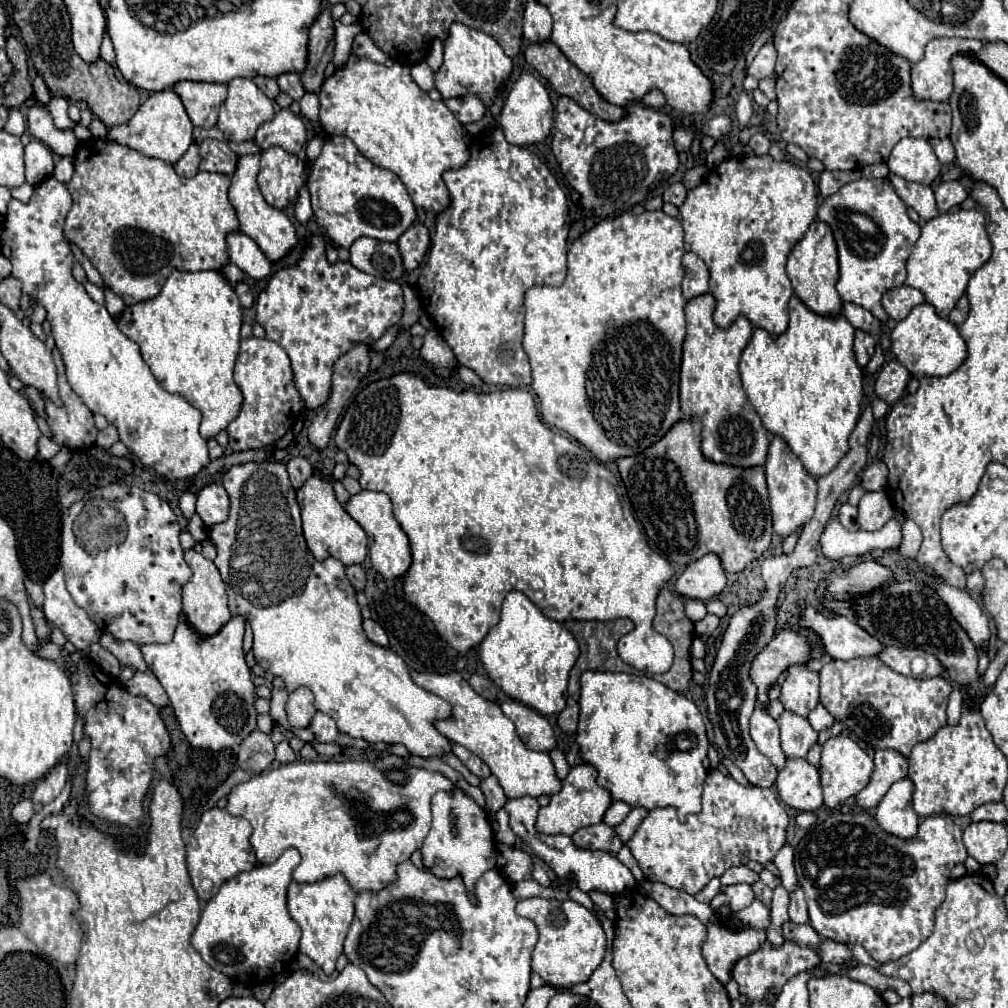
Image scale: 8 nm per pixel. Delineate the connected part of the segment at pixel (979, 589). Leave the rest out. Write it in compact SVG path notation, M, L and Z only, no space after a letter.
M973 571L967 575L967 591L971 595L979 595L983 599L983 587L985 587L985 577L981 571Z

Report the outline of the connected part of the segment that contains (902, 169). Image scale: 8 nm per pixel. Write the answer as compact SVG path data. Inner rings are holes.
M915 137L901 139L893 147L887 165L893 175L921 185L931 185L941 173L941 163L937 161L931 143Z

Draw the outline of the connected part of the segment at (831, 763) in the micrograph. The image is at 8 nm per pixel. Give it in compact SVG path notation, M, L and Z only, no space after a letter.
M837 735L823 745L819 771L821 771L825 807L833 811L839 805L843 805L847 799L855 797L861 789L865 789L865 785L869 785L869 777L873 775L873 759L851 737Z

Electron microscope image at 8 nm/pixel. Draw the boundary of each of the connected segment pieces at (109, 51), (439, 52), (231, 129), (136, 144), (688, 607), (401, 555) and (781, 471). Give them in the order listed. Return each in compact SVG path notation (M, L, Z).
M105 33L105 39L103 39L103 45L101 45L101 59L109 65L115 63L115 51L113 51L113 45L109 41L109 35Z
M434 39L429 45L426 62L436 73L443 62L443 42L439 39Z
M237 77L229 83L229 95L223 103L227 115L219 115L217 127L227 141L251 141L257 127L271 121L275 115L271 99L245 77Z
M165 89L159 93L151 93L151 97L139 107L139 111L127 123L111 127L107 139L117 141L119 145L127 145L147 157L155 157L175 165L185 155L189 145L193 145L191 131L193 131L193 125L185 113L185 107L179 95L173 93L171 89Z
M687 599L687 603L685 603L685 613L687 613L687 617L689 617L691 621L701 621L701 619L707 615L703 601L695 601L695 599Z
M361 491L361 493L357 493L349 499L345 509L363 527L363 531L369 537L367 547L369 547L369 559L371 559L373 569L379 571L385 579L405 577L405 573L409 571L411 561L413 561L411 545L409 545L409 539L407 539L405 531L401 529L401 525L393 517L391 499L385 493L379 493L379 491Z
M775 435L769 443L765 475L769 485L769 501L771 501L771 515L773 515L773 529L777 535L791 535L799 525L807 523L813 517L815 499L817 499L817 481L809 475L803 467L799 457L789 449L787 441Z

